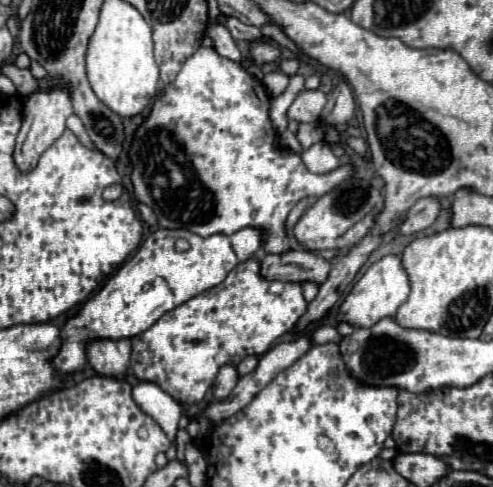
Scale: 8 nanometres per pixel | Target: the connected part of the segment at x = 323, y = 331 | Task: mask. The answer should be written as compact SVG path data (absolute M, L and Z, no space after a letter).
M323 325L323 327L319 327L313 335L311 335L311 341L313 341L313 345L325 345L325 343L337 343L341 337L337 335L337 331L335 331L335 327L331 327L331 325Z

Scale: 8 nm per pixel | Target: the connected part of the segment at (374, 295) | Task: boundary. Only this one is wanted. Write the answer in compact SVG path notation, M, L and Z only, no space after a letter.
M387 255L373 263L363 277L353 285L351 293L345 297L341 307L337 309L335 319L341 323L349 323L351 327L373 327L377 321L385 317L395 317L397 309L407 301L409 297L409 279L401 265L401 259L397 255Z

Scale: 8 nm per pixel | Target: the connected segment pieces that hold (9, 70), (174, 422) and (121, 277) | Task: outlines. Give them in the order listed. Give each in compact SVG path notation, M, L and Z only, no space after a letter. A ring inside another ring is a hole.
M1 65L1 71L15 83L19 95L29 95L31 91L39 89L39 83L35 81L35 77L31 75L29 69L19 69L15 65Z
M143 381L143 383L135 385L133 399L147 415L151 415L161 425L161 429L173 441L177 427L179 427L179 417L181 417L179 401L173 399L157 383L151 383L151 381Z
M245 227L233 235L217 233L211 237L199 237L187 229L157 229L143 241L137 253L107 279L101 291L65 323L61 329L61 353L53 359L57 373L69 375L85 367L85 337L135 337L147 331L163 313L219 285L231 269L261 253L265 237L267 233L257 227ZM177 239L189 239L189 249L177 251Z

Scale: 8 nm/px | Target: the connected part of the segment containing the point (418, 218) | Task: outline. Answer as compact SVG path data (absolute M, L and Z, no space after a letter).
M433 197L417 201L417 205L413 205L413 209L407 211L403 223L399 225L399 233L401 235L413 235L417 231L431 227L439 215L439 209L441 209L441 205Z

